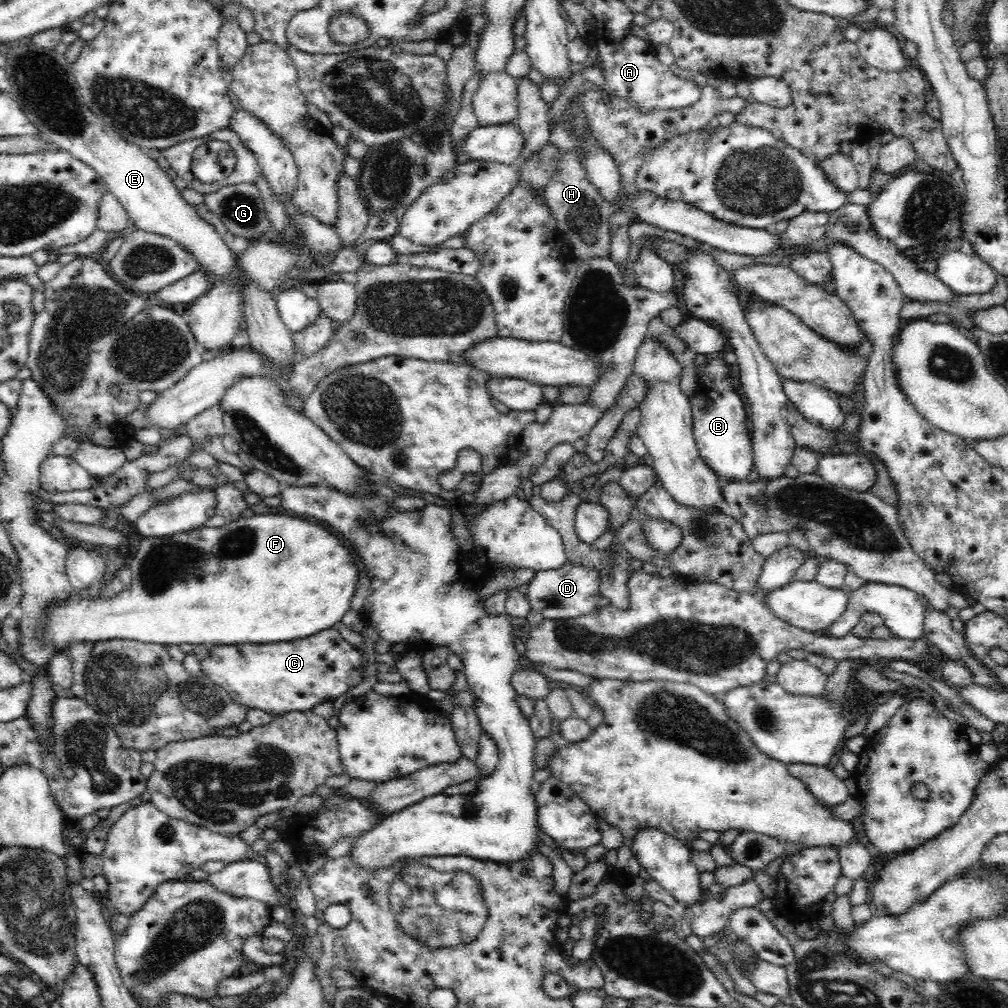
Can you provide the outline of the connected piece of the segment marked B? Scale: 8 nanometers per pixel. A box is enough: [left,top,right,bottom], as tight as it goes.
[692,353,754,481]

